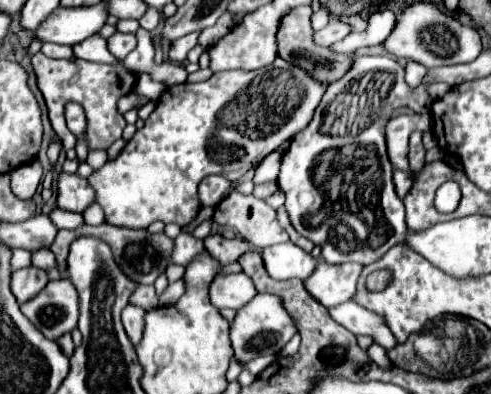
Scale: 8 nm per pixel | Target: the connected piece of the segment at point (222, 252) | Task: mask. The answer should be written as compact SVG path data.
M209 234L207 238L203 238L203 244L205 244L205 250L221 264L235 262L243 252L247 252L247 248L251 248L245 240L243 242L225 240L221 234Z

